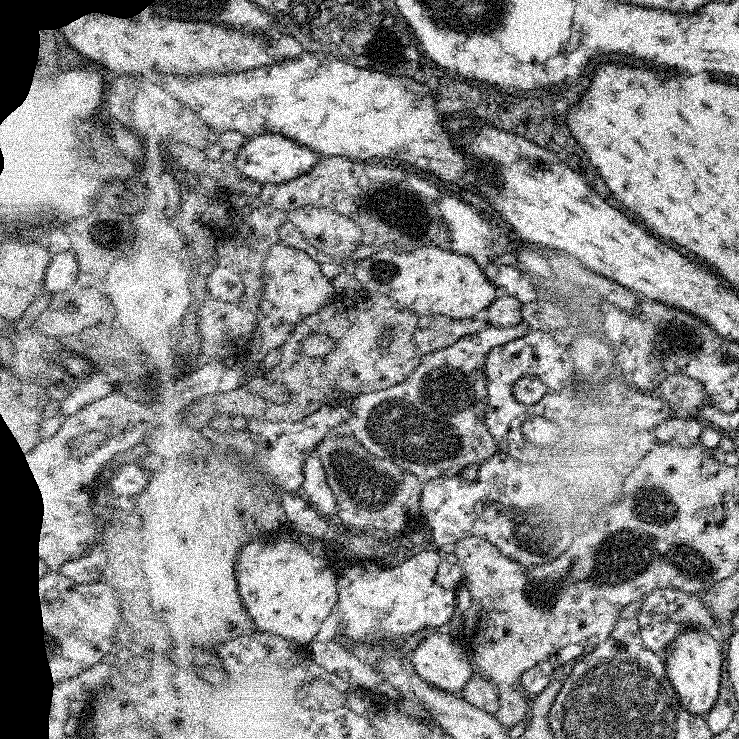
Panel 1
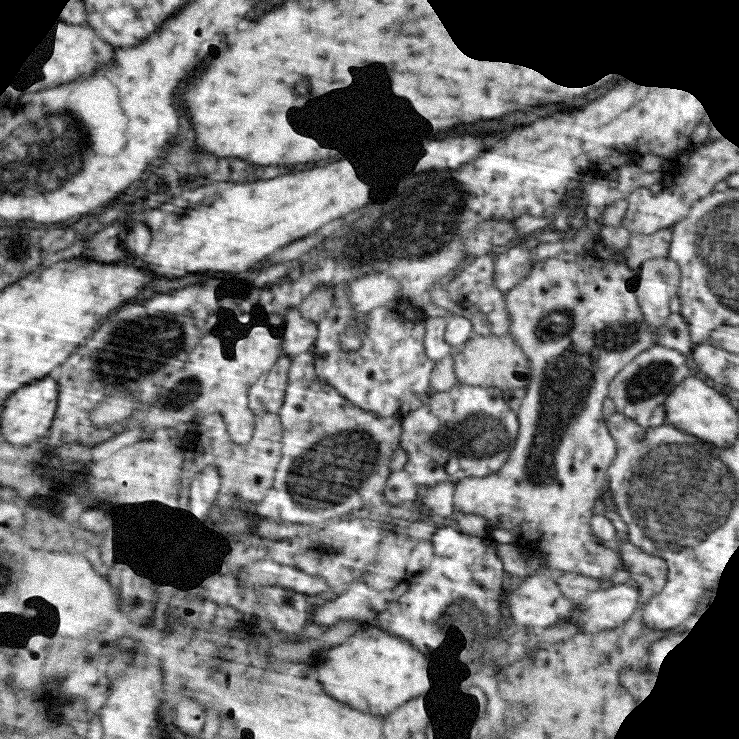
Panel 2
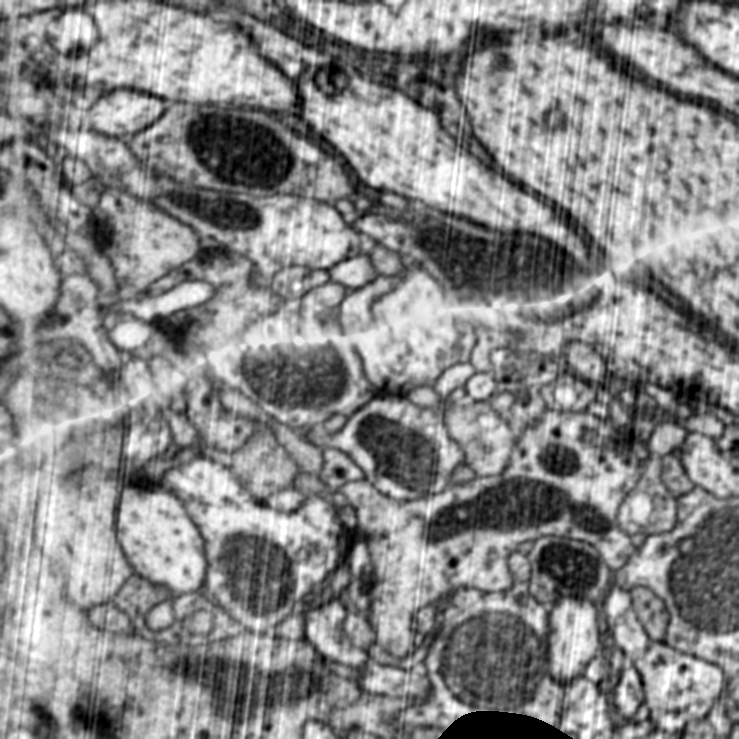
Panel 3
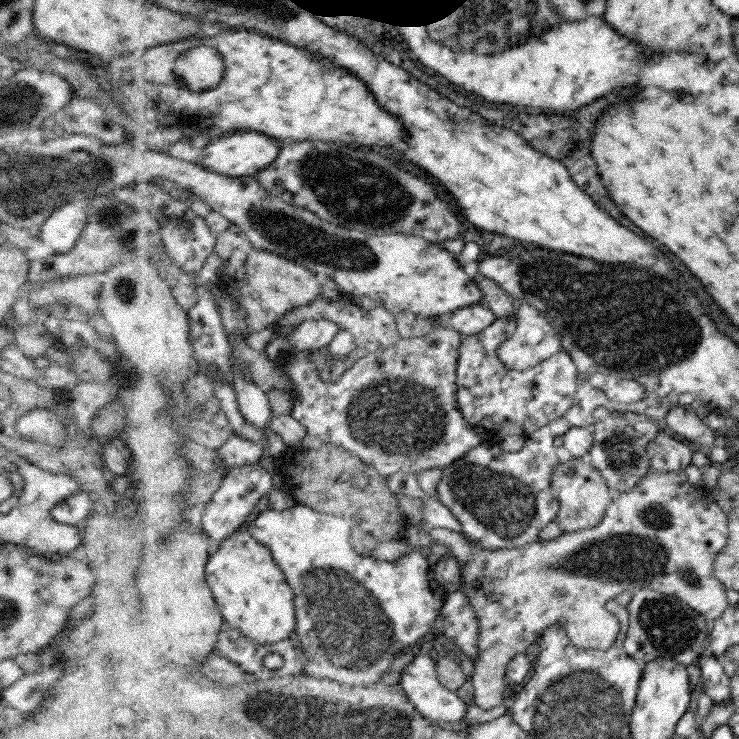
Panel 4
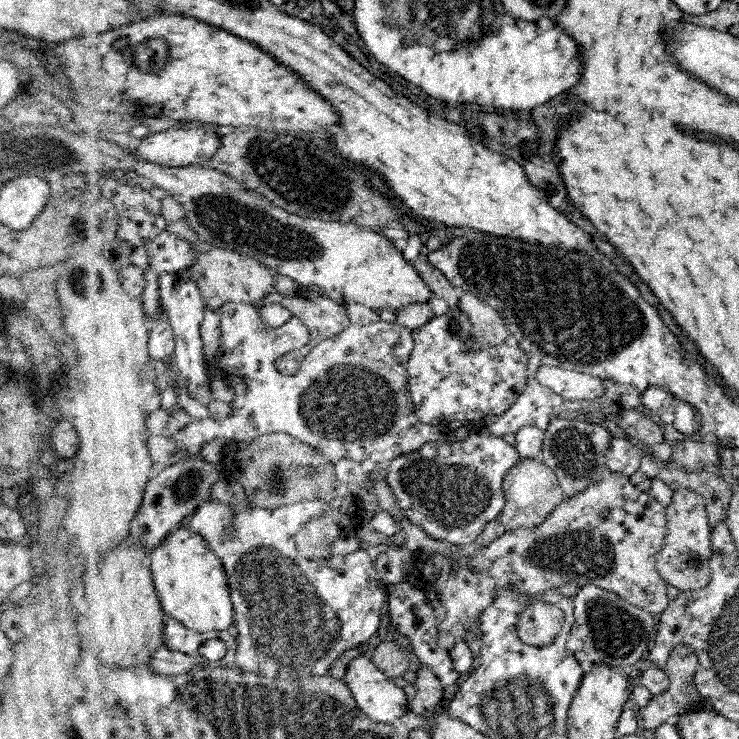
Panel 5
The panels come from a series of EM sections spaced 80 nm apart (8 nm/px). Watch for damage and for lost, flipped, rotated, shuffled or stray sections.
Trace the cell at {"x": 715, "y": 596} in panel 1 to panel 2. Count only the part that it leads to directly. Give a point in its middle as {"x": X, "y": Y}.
{"x": 659, "y": 281}

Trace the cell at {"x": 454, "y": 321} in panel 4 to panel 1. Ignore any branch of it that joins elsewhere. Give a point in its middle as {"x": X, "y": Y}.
{"x": 505, "y": 313}

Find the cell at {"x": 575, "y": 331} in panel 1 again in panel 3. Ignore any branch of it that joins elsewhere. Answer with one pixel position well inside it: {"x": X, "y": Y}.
{"x": 397, "y": 354}

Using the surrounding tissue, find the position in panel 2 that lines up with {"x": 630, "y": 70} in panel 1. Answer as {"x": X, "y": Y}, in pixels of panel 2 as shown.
{"x": 191, "y": 74}

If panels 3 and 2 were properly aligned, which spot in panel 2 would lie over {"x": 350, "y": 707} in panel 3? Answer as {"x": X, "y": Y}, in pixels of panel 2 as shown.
{"x": 626, "y": 635}

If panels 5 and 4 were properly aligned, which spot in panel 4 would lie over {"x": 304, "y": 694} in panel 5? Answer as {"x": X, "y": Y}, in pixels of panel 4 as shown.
{"x": 364, "y": 704}

